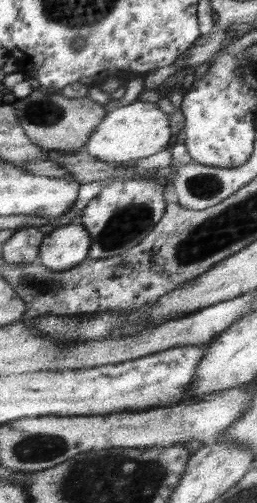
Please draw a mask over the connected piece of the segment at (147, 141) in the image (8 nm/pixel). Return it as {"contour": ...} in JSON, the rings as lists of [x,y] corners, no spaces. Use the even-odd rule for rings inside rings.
{"contour":[[[135,101],[108,113],[81,152],[103,162],[129,164],[139,158],[147,158],[165,150],[169,146],[169,140],[171,130],[167,114],[161,112],[156,103]]]}

